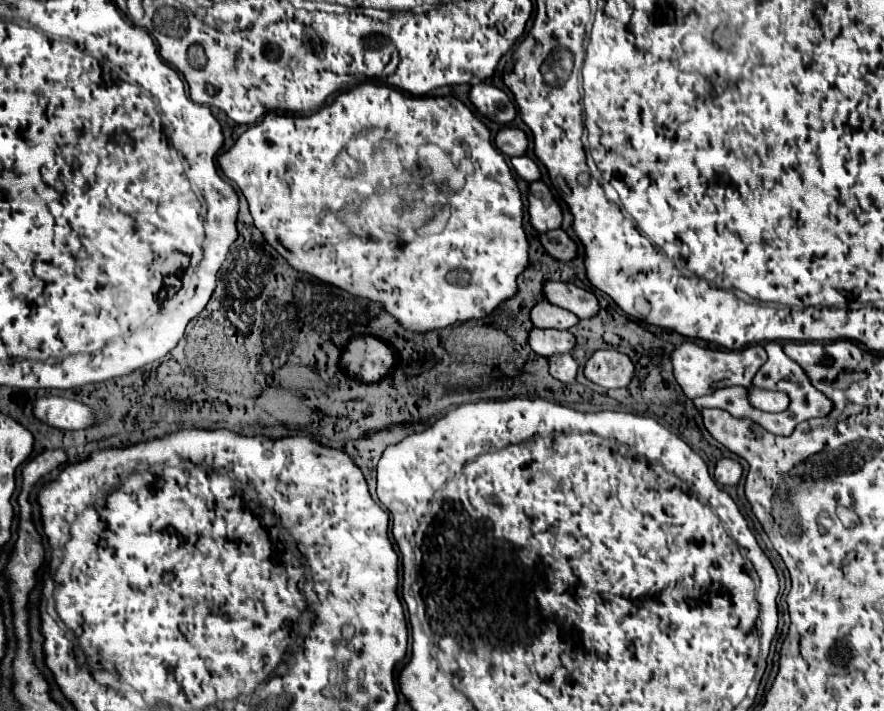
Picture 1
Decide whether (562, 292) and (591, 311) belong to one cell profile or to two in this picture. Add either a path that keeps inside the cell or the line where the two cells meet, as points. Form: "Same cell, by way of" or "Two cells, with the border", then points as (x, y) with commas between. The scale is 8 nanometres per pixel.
Same cell, by way of (576, 305)

